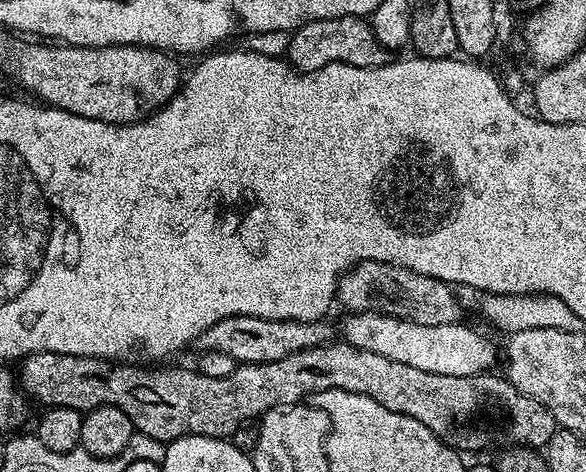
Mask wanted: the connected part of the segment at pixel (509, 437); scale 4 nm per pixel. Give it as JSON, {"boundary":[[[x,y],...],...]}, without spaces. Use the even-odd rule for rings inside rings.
{"boundary":[[[331,341],[325,343],[323,347],[313,347],[312,349],[304,349],[300,353],[292,353],[288,357],[280,357],[280,361],[268,361],[267,363],[244,363],[238,365],[232,373],[226,377],[208,377],[204,373],[190,367],[170,367],[174,365],[162,365],[155,369],[150,365],[135,365],[132,363],[111,363],[108,359],[97,359],[96,357],[72,357],[64,353],[36,353],[28,355],[21,360],[20,367],[22,372],[17,372],[16,379],[20,384],[20,390],[23,396],[35,399],[38,403],[43,403],[43,408],[49,409],[52,407],[67,407],[68,409],[76,409],[83,413],[96,409],[97,407],[115,407],[120,409],[120,413],[124,413],[124,417],[128,417],[128,421],[132,421],[135,432],[139,436],[147,435],[150,439],[155,439],[159,445],[165,445],[179,439],[180,437],[188,437],[189,435],[203,435],[204,437],[216,437],[217,439],[225,439],[233,436],[237,427],[249,423],[251,421],[261,420],[263,415],[267,415],[272,409],[277,407],[287,407],[293,403],[301,403],[309,400],[310,396],[320,393],[321,391],[347,391],[348,393],[356,393],[368,397],[372,401],[376,401],[380,405],[384,405],[384,409],[388,409],[393,415],[403,415],[412,421],[420,421],[420,425],[424,425],[428,429],[432,429],[432,433],[442,443],[447,443],[449,447],[453,447],[459,453],[467,453],[466,451],[486,451],[489,447],[493,449],[505,449],[507,447],[533,447],[535,449],[545,448],[548,441],[552,441],[556,424],[552,413],[548,413],[548,409],[544,405],[540,405],[540,401],[536,401],[530,395],[520,393],[520,389],[516,389],[510,383],[510,380],[498,373],[487,373],[484,375],[469,375],[468,377],[444,377],[444,373],[424,373],[424,369],[415,369],[413,365],[400,365],[400,361],[392,361],[392,357],[380,357],[380,353],[372,353],[371,351],[361,351],[352,346],[351,343],[345,341]]]}

